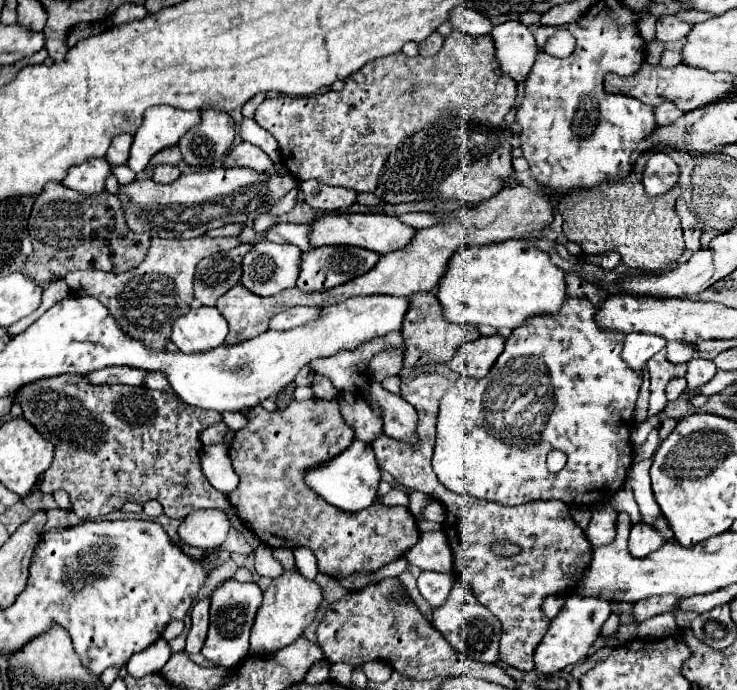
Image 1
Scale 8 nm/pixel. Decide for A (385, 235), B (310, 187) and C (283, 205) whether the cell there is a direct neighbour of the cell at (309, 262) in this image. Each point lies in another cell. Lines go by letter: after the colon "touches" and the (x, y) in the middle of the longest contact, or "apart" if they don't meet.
A: touches (350, 245)
B: apart
C: apart

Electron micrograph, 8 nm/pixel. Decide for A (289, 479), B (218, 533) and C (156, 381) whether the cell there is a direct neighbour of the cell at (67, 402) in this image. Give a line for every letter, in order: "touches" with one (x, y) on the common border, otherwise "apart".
A: touches (228, 499)
B: touches (205, 508)
C: touches (158, 390)

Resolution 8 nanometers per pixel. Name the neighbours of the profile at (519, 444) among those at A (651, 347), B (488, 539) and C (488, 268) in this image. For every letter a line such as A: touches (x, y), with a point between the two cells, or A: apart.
A: touches (624, 360)
B: touches (476, 496)
C: touches (541, 315)

